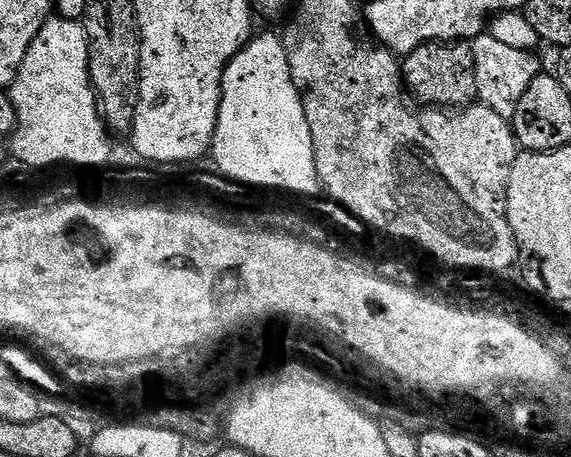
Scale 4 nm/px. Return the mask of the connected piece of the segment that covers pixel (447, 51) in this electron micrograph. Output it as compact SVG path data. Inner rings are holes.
M437 42L418 46L409 56L403 57L402 75L404 87L413 101L421 100L424 106L439 106L444 110L456 110L468 106L477 99L474 54L468 42Z

